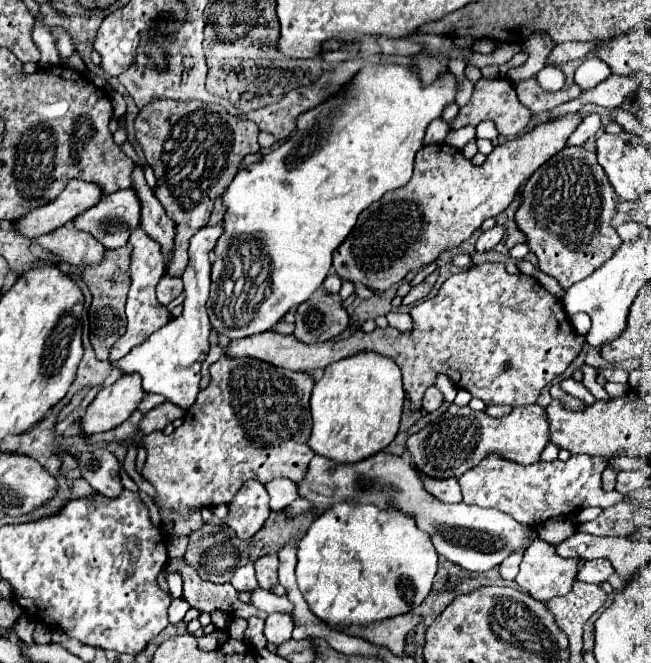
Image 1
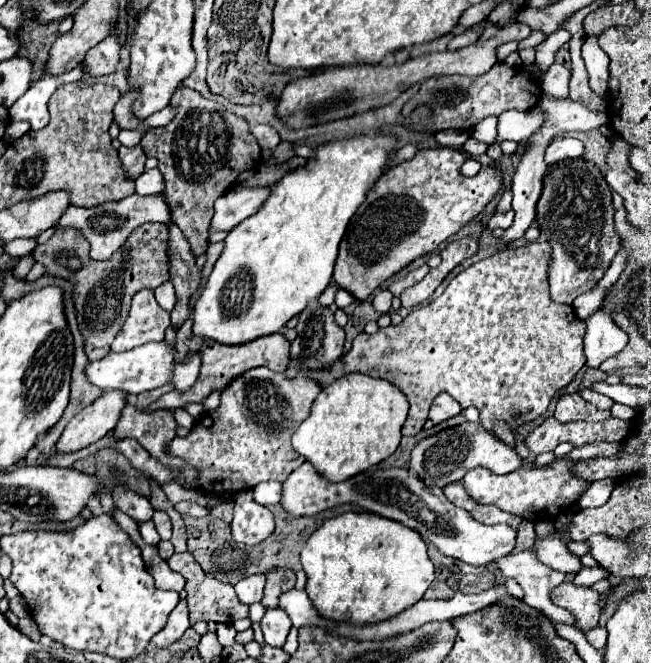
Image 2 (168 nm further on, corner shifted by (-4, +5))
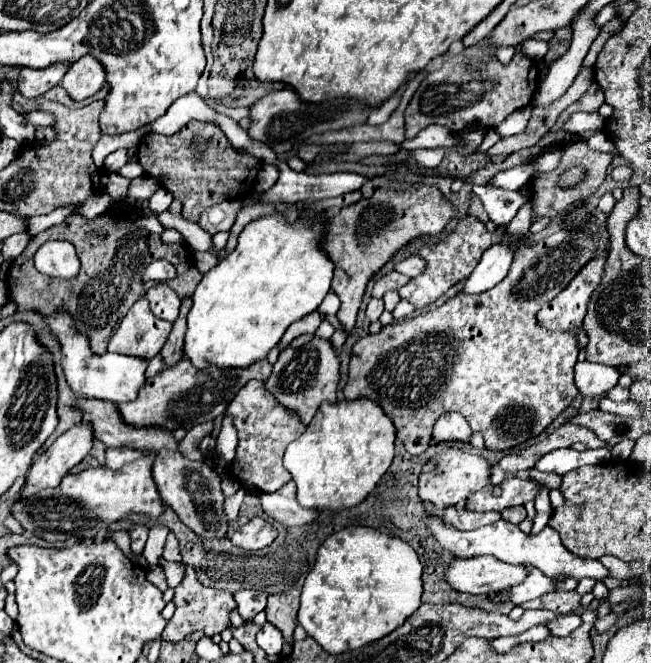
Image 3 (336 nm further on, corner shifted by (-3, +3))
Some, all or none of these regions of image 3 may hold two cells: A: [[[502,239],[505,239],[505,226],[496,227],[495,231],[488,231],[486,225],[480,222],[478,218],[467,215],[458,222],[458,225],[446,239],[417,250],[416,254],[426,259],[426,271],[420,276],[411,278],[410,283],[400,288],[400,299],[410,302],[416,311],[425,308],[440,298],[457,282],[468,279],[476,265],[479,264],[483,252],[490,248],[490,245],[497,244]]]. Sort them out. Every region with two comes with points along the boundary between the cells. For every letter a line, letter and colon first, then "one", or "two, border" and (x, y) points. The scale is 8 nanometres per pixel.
A: one

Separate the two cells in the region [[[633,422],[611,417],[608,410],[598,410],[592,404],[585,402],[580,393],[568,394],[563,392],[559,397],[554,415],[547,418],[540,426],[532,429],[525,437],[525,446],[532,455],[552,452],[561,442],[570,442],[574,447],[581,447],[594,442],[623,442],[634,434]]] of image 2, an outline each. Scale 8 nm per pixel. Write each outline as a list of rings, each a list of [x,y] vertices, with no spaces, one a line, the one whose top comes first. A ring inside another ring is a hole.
[[[563,392],[554,411],[554,418],[561,423],[578,420],[604,422],[604,420],[610,417],[610,411],[598,410],[592,404],[585,402],[578,392],[574,392],[573,394]]]
[[[552,415],[530,431],[531,434],[525,437],[525,446],[536,456],[552,452],[561,442],[570,442],[574,447],[602,441],[623,442],[634,434],[635,430],[633,422],[614,417],[604,422],[578,420],[561,423]]]

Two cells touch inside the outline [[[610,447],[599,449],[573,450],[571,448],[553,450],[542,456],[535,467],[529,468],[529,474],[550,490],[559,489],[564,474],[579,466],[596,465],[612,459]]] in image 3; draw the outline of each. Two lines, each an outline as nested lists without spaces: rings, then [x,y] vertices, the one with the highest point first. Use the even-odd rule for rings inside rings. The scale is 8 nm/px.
[[[610,447],[599,449],[573,450],[571,448],[553,450],[536,462],[535,468],[541,472],[552,472],[564,476],[579,466],[596,465],[612,459]]]
[[[535,467],[529,468],[527,471],[532,478],[541,482],[549,488],[550,490],[559,489],[560,485],[562,485],[562,475],[552,473],[552,472],[541,472],[541,470],[537,470]]]

